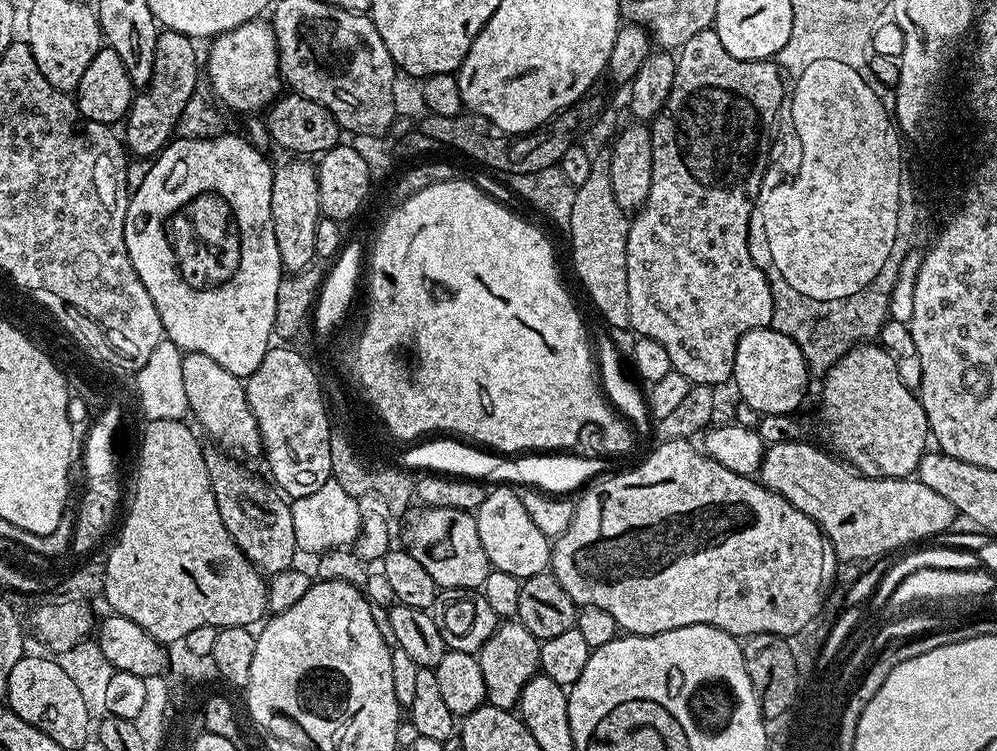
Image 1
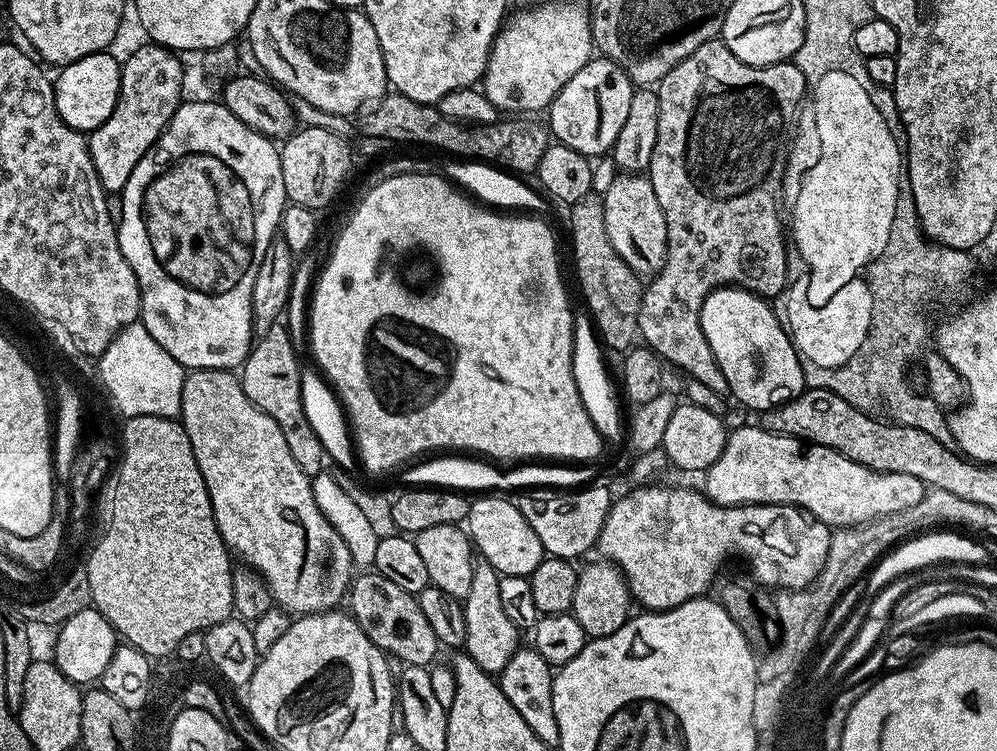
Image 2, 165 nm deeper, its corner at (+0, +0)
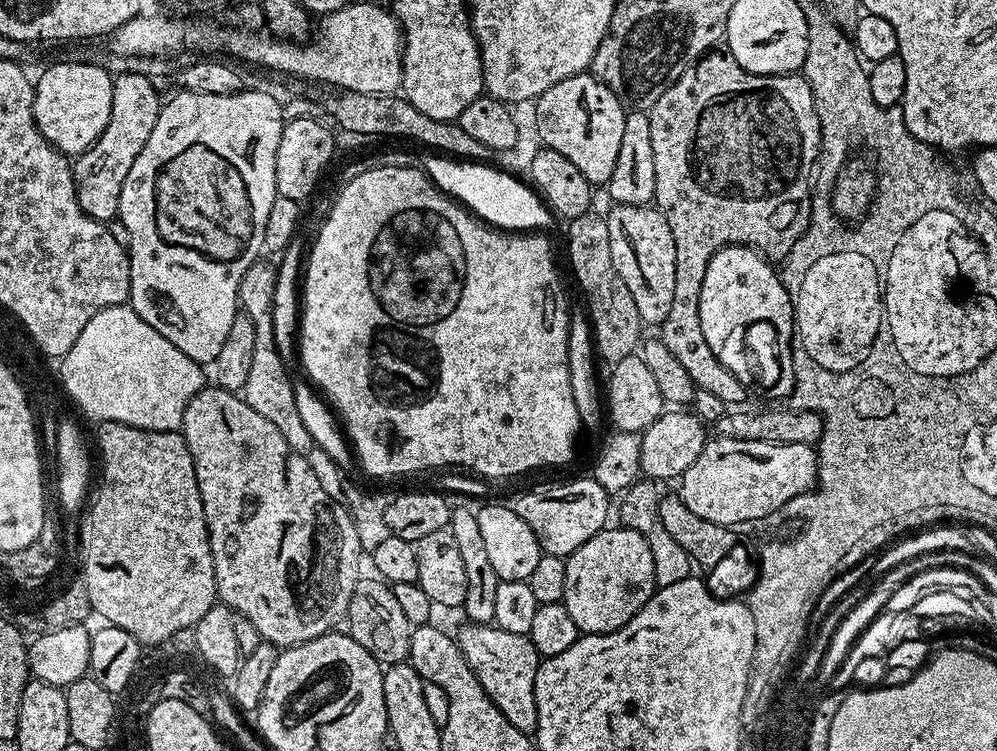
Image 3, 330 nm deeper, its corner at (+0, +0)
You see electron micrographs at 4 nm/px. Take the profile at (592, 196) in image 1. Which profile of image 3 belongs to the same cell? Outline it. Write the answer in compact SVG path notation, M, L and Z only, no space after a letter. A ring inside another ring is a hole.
M590 210L578 218L567 221L568 227L568 264L588 299L587 315L590 317L591 337L594 352L605 360L608 366L622 362L622 358L633 355L641 343L640 328L642 321L634 297L626 290L626 282L618 278L614 270L614 258L610 258L610 230L608 221L596 210Z

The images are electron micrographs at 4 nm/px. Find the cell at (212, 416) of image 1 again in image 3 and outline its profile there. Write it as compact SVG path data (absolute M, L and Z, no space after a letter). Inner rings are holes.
M205 386L186 406L182 435L190 450L190 458L194 462L194 474L198 478L198 490L202 494L204 517L210 538L210 550L214 558L214 578L216 579L216 595L219 603L228 605L237 616L250 618L254 622L254 630L258 630L261 641L276 645L277 649L292 648L295 644L310 642L323 632L333 631L336 624L348 611L350 594L354 594L354 586L361 579L360 556L362 549L358 542L358 534L354 530L352 516L343 503L337 502L323 490L318 477L308 464L307 455L292 452L286 446L286 438L278 434L271 422L266 422L258 410L251 408L244 401L243 395L228 392L219 386Z

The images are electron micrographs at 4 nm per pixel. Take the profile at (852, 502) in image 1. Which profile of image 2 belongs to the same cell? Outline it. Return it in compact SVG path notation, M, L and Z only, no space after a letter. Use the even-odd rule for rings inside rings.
M759 426L729 431L726 446L722 454L718 454L718 462L714 462L714 466L710 466L708 471L703 473L702 480L704 495L715 504L792 504L795 508L807 512L809 516L821 520L832 530L866 524L870 520L883 521L890 514L899 516L902 510L909 511L910 506L918 506L926 491L925 484L911 474L875 472L826 446L805 444L803 440L770 434Z

